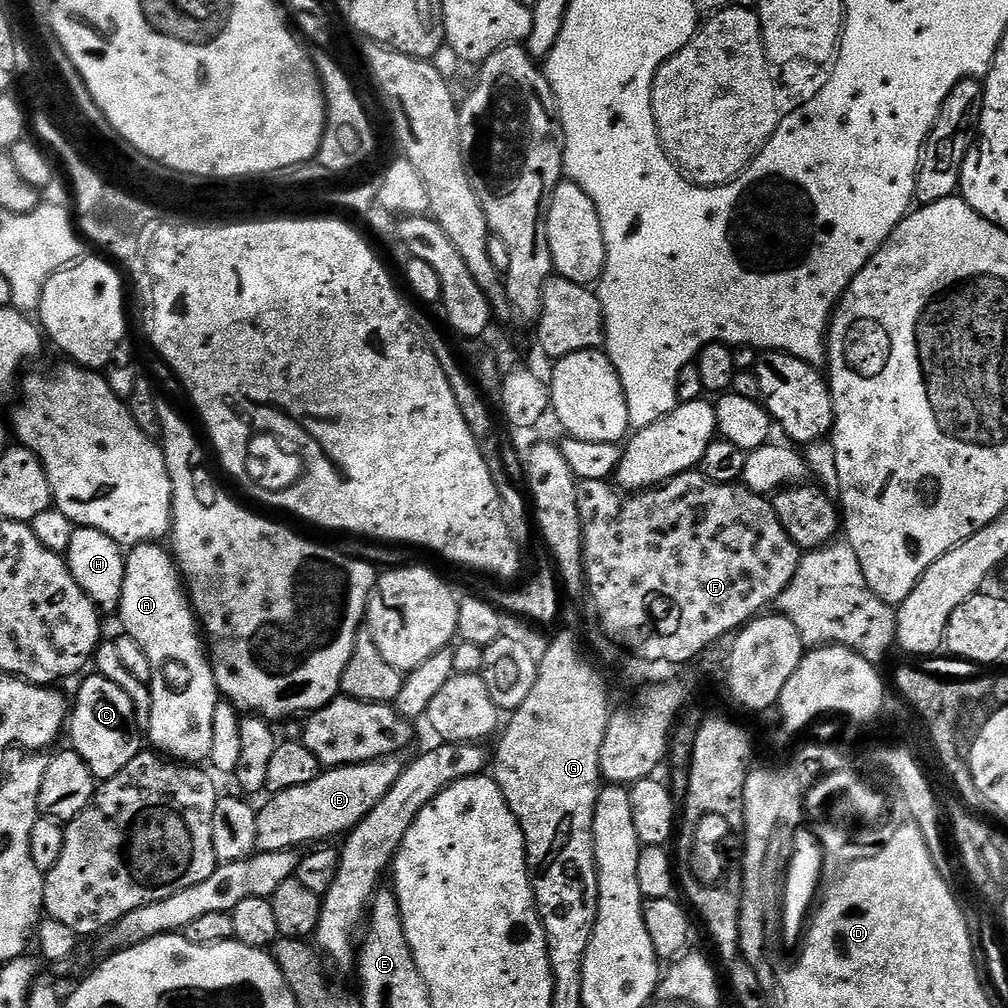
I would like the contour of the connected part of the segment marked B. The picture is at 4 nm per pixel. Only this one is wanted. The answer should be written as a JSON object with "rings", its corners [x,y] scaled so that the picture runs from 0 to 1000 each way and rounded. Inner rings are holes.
{"rings":[[[396,749],[381,750],[378,754],[368,754],[366,758],[341,758],[337,762],[318,765],[312,776],[304,780],[292,780],[292,784],[275,786],[254,808],[254,839],[260,845],[288,845],[303,839],[313,839],[325,835],[328,829],[340,830],[379,792],[383,784],[395,776],[402,755]],[[301,837],[306,837],[302,838]]]}

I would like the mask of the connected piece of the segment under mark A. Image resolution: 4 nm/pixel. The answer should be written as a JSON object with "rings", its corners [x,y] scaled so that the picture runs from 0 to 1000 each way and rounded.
{"rings":[[[158,539],[136,540],[126,545],[123,553],[125,573],[121,577],[121,593],[117,604],[117,612],[123,618],[122,626],[137,641],[141,641],[141,649],[149,653],[151,666],[151,707],[145,719],[145,734],[156,747],[166,748],[176,756],[198,760],[206,754],[208,739],[212,732],[212,704],[216,697],[214,674],[210,668],[210,657],[204,646],[196,616],[188,602],[188,596],[181,582],[179,564],[166,543]]]}

